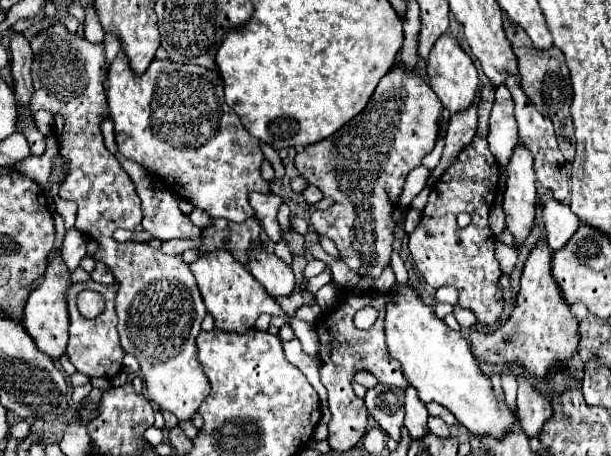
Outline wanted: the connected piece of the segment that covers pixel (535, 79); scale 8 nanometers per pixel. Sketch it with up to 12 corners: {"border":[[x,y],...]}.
{"border":[[518,25],[506,39],[520,83],[552,119],[564,159],[576,153],[572,83],[556,47],[536,51]]}

